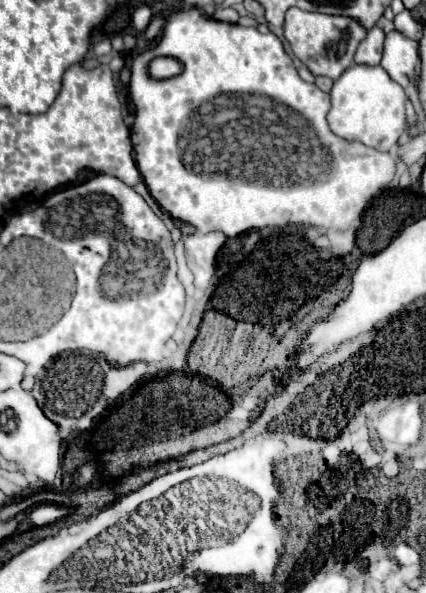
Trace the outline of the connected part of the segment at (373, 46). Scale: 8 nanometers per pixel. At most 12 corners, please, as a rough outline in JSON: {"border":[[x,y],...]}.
{"border":[[371,28],[355,52],[355,64],[381,62],[385,34]]}

